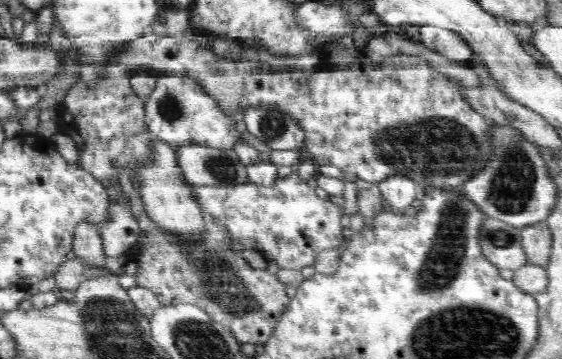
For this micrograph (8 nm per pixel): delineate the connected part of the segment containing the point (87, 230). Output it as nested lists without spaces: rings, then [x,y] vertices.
[[[90,222],[78,224],[73,238],[73,251],[76,258],[86,266],[98,266],[100,262],[104,261],[101,234]]]

